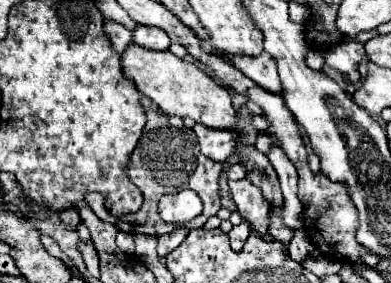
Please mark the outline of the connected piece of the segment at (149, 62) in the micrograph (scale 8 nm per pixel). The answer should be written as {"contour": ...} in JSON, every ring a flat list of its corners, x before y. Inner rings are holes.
{"contour":[[130,44,122,56,124,74,134,80,136,88,148,96,166,116,192,118,198,124,204,124,214,130,236,130,238,116,230,100,228,88,214,82,208,74,196,68,192,62,176,58,172,52,144,50,136,44]]}

